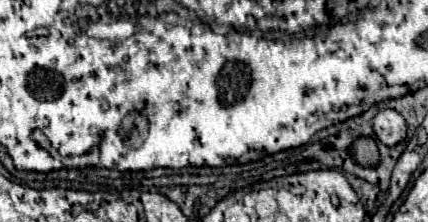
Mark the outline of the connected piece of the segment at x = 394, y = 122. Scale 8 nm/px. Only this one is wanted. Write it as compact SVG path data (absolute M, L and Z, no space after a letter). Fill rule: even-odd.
M381 109L375 117L373 117L373 131L377 135L377 139L387 145L393 147L397 143L401 143L405 139L405 119L393 111L393 109Z

